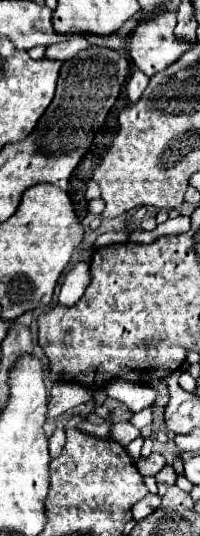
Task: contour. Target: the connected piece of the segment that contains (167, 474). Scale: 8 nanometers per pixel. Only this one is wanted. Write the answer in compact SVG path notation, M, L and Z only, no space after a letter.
M169 464L155 476L157 488L159 488L159 496L163 496L163 494L167 492L167 488L175 484L175 478L177 478L177 474L175 474L175 470L173 470Z

